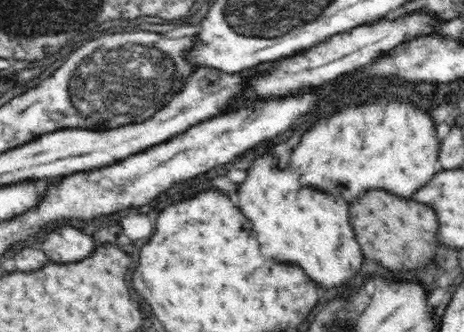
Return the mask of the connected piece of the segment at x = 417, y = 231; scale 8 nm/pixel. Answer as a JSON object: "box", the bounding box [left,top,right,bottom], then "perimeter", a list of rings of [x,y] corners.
{"box":[350,188,438,272],"perimeter":[[[381,188],[372,190],[350,204],[350,222],[364,256],[374,258],[380,266],[392,272],[424,268],[434,260],[438,248],[438,216],[432,208],[420,202],[402,202],[402,198]]]}

